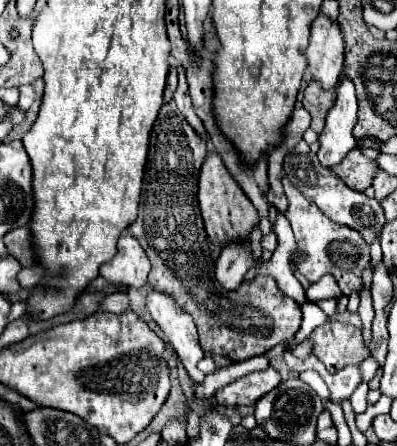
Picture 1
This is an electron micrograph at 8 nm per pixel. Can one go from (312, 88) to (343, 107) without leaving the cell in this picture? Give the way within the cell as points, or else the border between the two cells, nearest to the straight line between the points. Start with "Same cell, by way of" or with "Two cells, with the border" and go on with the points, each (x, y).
Two cells, with the border (319, 135), (324, 129), (328, 110), (334, 105), (335, 97), (337, 96), (337, 90), (335, 89)

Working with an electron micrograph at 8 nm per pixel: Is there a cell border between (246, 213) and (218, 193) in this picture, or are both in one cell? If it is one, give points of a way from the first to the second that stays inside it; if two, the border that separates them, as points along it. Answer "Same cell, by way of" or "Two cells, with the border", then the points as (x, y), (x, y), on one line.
Same cell, by way of (246, 208)

